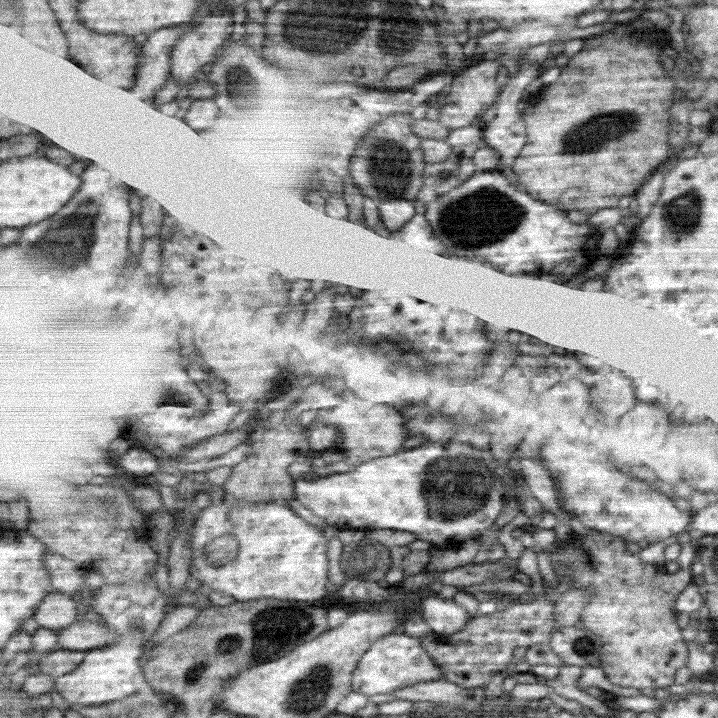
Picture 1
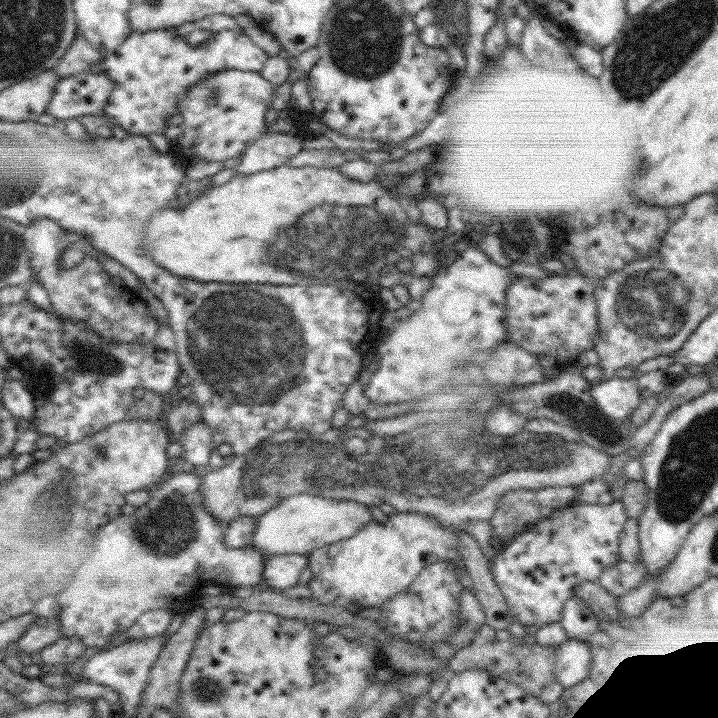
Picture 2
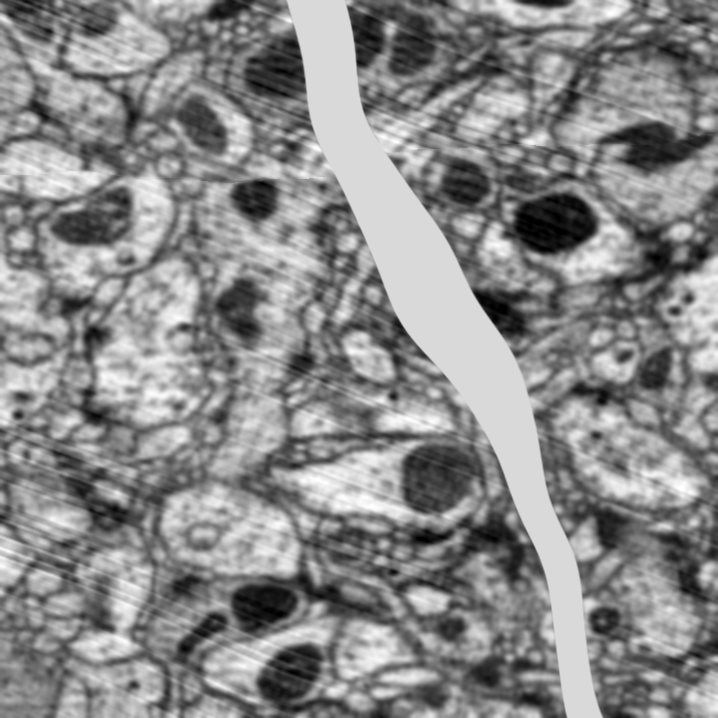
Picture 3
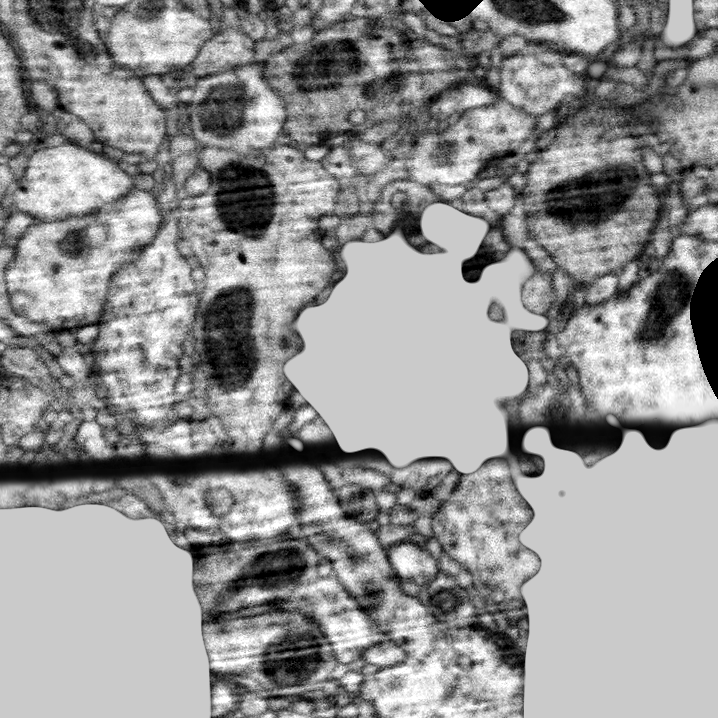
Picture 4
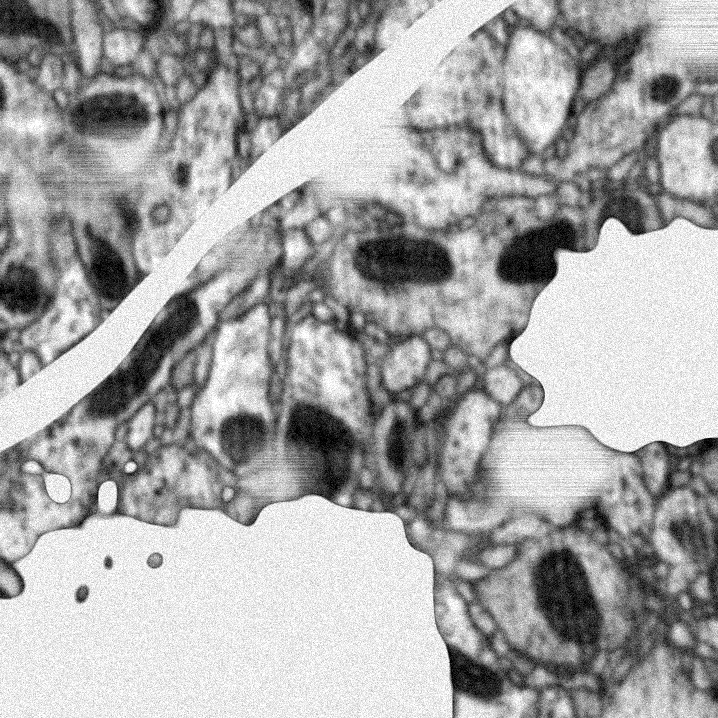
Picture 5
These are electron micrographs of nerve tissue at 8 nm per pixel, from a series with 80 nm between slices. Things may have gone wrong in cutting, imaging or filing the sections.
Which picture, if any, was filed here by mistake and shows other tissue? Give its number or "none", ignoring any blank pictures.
2

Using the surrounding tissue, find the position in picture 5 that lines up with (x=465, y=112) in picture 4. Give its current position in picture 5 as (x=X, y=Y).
(x=636, y=458)

